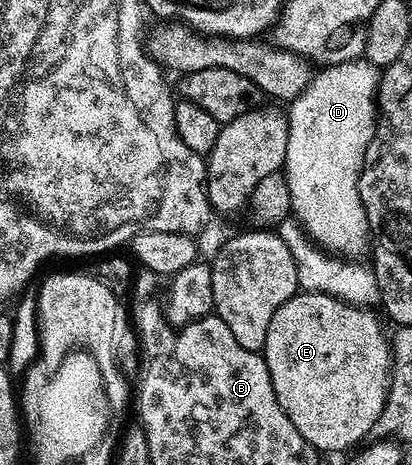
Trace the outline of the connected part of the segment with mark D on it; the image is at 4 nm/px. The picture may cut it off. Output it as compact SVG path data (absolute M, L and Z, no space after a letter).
M368 60L334 62L310 77L304 92L292 99L288 107L289 135L283 173L290 188L290 204L296 221L316 245L341 256L357 254L371 238L371 214L361 199L357 185L361 179L361 165L377 129L379 105L379 70Z

